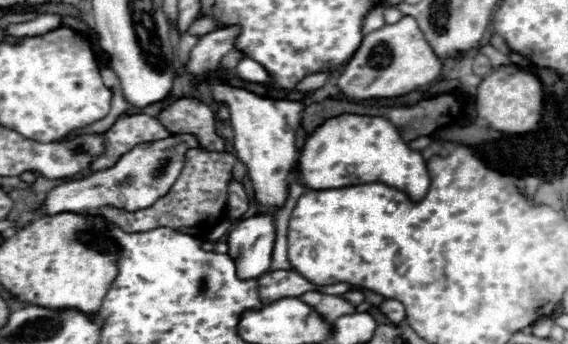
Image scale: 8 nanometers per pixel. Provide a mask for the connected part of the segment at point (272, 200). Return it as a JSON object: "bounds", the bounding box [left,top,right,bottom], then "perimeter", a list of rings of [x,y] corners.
{"bounds":[212,79,304,211],"perimeter":[[[220,79],[212,85],[212,95],[218,103],[226,103],[230,109],[230,123],[234,129],[234,147],[238,159],[248,167],[248,179],[254,189],[254,201],[258,209],[274,211],[280,209],[290,193],[290,175],[298,159],[296,153],[296,129],[300,125],[300,113],[304,105],[300,101],[268,99],[254,95],[246,89],[236,89]]]}

